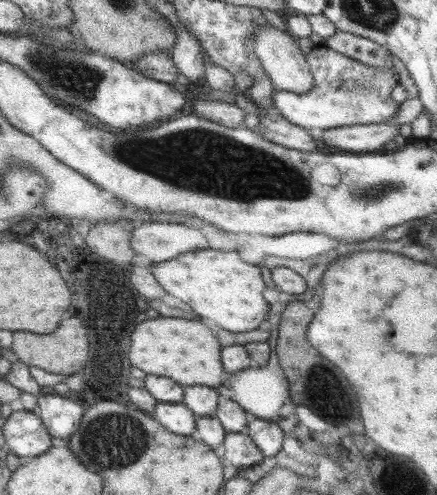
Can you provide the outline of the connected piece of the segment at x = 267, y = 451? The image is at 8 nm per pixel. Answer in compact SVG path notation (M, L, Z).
M249 417L248 436L264 457L274 457L282 450L284 433L274 422L258 417Z

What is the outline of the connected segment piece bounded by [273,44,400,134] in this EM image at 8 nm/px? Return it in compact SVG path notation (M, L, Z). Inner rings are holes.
M324 44L314 46L305 57L314 75L312 90L306 94L295 94L284 90L275 91L273 94L274 107L288 122L316 134L322 129L357 124L394 124L393 118L399 111L399 105L394 102L390 94L400 83L399 79L394 79L389 70L362 64Z

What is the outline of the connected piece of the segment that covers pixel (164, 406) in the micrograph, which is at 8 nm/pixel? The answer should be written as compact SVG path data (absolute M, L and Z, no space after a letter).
M182 401L178 403L157 402L151 416L174 434L191 437L196 432L198 416Z

